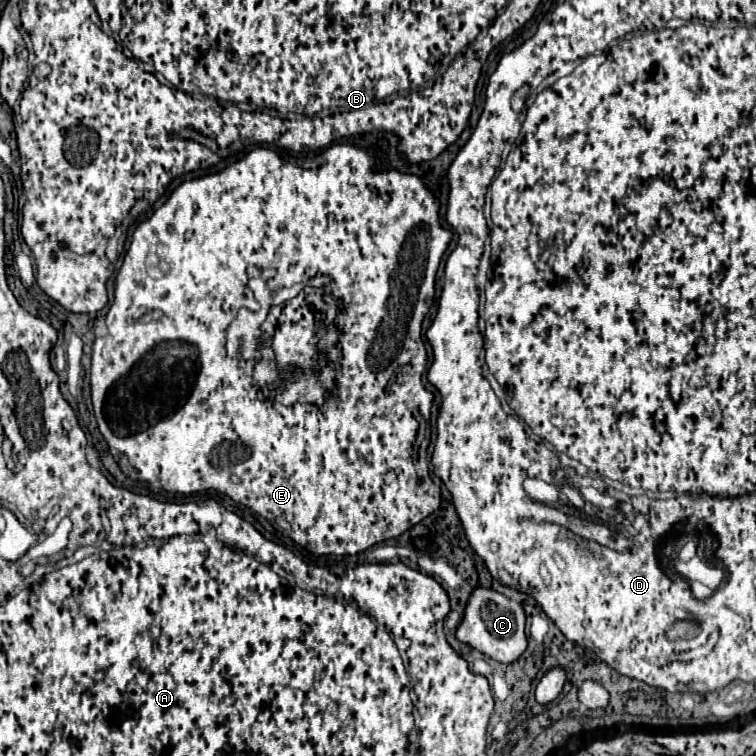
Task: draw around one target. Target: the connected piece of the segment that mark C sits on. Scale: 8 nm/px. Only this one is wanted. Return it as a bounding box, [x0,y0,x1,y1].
[455,587,527,663]

